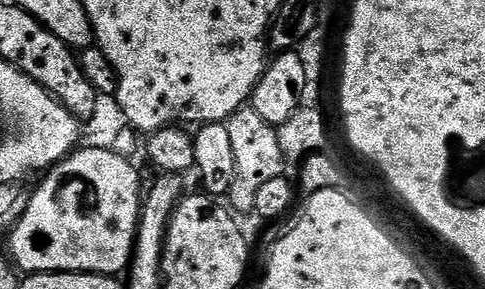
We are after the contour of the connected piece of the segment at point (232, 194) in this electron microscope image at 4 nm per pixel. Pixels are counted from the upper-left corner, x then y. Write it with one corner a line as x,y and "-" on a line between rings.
249,106
232,114
230,119
225,121
225,126
229,141
232,142
232,153
235,159
235,180
228,193
228,204
235,213
250,214
254,210
256,194
264,187
264,182
269,182
272,178
283,175
284,172
277,138
278,129
275,125
264,122
264,118
260,118
260,114
256,114
256,110

